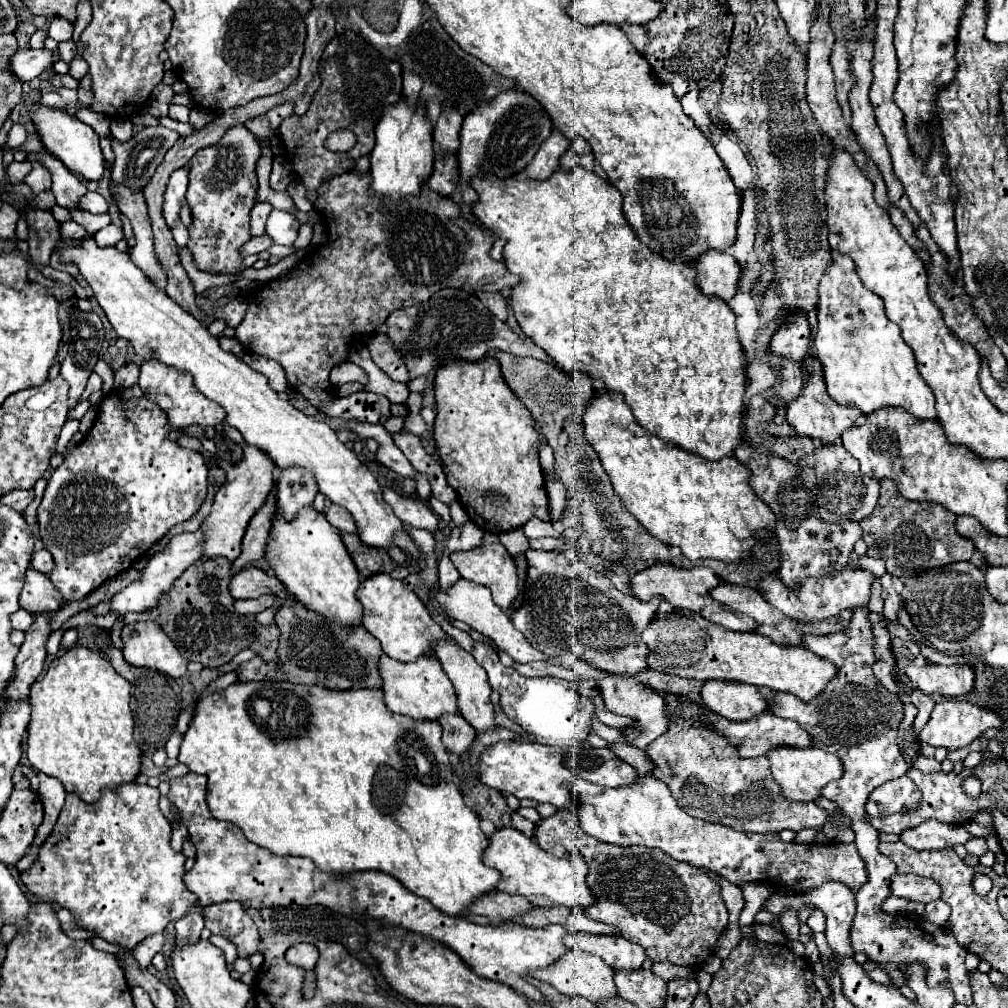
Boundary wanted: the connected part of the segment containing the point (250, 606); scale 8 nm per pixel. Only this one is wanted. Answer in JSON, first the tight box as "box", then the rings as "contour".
{"box":[235,595,275,615],"contour":[[[263,595],[259,599],[247,599],[247,601],[235,601],[235,611],[243,613],[243,615],[257,615],[261,611],[265,611],[267,607],[271,607],[275,603],[273,595]]]}

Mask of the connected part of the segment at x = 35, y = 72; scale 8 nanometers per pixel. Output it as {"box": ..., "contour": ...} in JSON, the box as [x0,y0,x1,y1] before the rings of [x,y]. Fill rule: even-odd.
{"box":[11,49,61,81],"contour":[[[17,49],[17,53],[11,57],[11,67],[21,81],[33,81],[43,71],[51,69],[59,59],[61,59],[59,51]]]}

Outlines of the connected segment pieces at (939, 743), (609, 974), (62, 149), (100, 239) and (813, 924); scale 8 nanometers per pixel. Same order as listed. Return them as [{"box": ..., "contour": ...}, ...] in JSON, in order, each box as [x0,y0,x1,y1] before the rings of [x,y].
[{"box":[919,701,1003,751],"contour":[[[943,701],[943,703],[935,705],[931,719],[919,733],[919,739],[921,739],[921,743],[927,743],[931,747],[947,747],[949,751],[955,751],[955,749],[963,749],[963,747],[971,745],[973,739],[981,737],[991,727],[997,727],[997,729],[1003,727],[1003,721],[995,713],[991,713],[979,705],[973,705],[969,701]]]},{"box":[531,949,615,1003],"contour":[[[567,949],[563,957],[559,957],[555,963],[551,963],[545,969],[537,969],[531,973],[531,977],[545,981],[549,985],[553,985],[557,991],[565,993],[565,995],[575,995],[575,997],[583,997],[591,1003],[601,1003],[607,999],[615,999],[615,983],[613,983],[613,969],[607,967],[603,963],[603,959],[599,959],[597,955],[579,951],[579,949]]]},{"box":[27,101,105,181],"contour":[[[35,101],[31,107],[27,107],[27,111],[31,115],[31,121],[37,127],[37,133],[39,133],[43,147],[51,155],[55,155],[71,173],[75,173],[83,179],[89,179],[89,181],[97,181],[103,177],[105,159],[103,159],[103,153],[99,147],[99,135],[89,125],[85,125],[75,115],[69,115],[61,109],[43,107],[39,101]]]},{"box":[93,223,123,247],"contour":[[[109,223],[109,225],[103,227],[101,231],[97,231],[97,233],[93,235],[93,239],[99,243],[99,247],[115,247],[115,245],[123,239],[123,231],[121,231],[121,227]]]},{"box":[807,911,825,933],"contour":[[[813,911],[811,917],[809,917],[809,921],[807,921],[807,925],[809,925],[809,929],[811,929],[813,933],[821,933],[821,931],[825,931],[823,911]]]}]

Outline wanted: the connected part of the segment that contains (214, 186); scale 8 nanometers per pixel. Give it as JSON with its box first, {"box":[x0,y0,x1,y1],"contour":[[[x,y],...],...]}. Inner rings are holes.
{"box":[187,125,259,277],"contour":[[[245,125],[229,127],[217,145],[199,149],[193,155],[187,189],[187,203],[191,209],[187,249],[199,271],[233,277],[245,271],[241,247],[251,239],[249,219],[257,203],[259,185],[255,169],[259,157],[259,139]]]}

